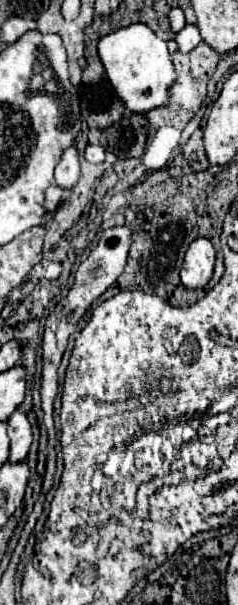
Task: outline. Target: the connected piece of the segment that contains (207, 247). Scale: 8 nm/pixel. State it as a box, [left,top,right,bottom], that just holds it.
[181,238,215,290]

